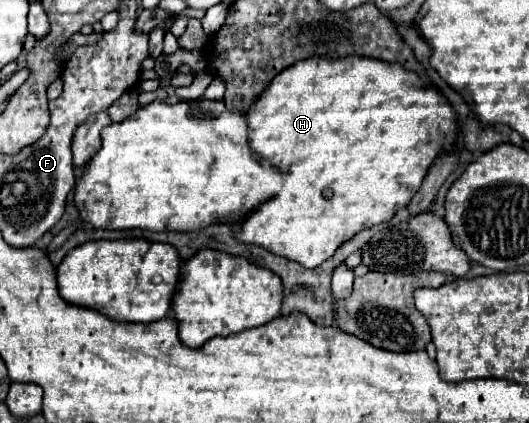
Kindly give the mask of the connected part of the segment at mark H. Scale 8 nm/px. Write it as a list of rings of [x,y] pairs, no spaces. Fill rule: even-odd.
[[[340,58],[340,60],[302,60],[296,62],[294,66],[290,66],[288,70],[282,70],[280,74],[276,74],[276,78],[272,78],[272,82],[268,84],[268,90],[264,90],[264,94],[260,94],[260,98],[256,98],[256,102],[252,102],[252,106],[246,112],[246,124],[248,124],[248,146],[252,152],[256,152],[264,162],[274,164],[280,172],[290,176],[290,186],[286,188],[286,192],[266,200],[264,204],[260,204],[242,224],[240,224],[240,232],[238,232],[238,222],[232,224],[234,226],[234,234],[238,242],[248,242],[248,244],[258,244],[264,246],[266,250],[280,254],[284,258],[296,260],[300,262],[304,268],[316,268],[320,266],[324,260],[328,260],[340,244],[344,244],[348,238],[356,236],[360,230],[366,230],[374,224],[380,222],[388,222],[394,218],[394,214],[400,208],[406,208],[412,200],[412,196],[416,194],[416,190],[420,188],[428,168],[432,166],[432,162],[436,160],[436,156],[442,150],[448,150],[458,134],[458,122],[456,116],[448,104],[448,100],[436,92],[432,86],[428,86],[420,76],[416,76],[414,72],[402,70],[402,66],[392,66],[388,62],[380,62],[374,58]]]

